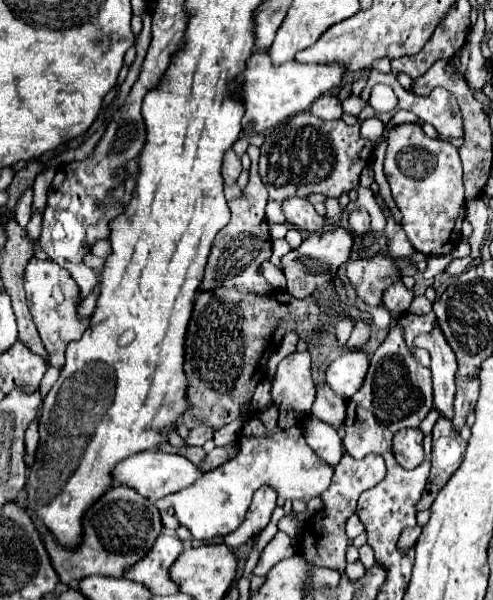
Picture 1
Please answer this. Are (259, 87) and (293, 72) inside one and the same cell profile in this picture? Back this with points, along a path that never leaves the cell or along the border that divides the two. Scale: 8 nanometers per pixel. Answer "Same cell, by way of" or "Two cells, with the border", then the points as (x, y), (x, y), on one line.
Same cell, by way of (277, 86)

